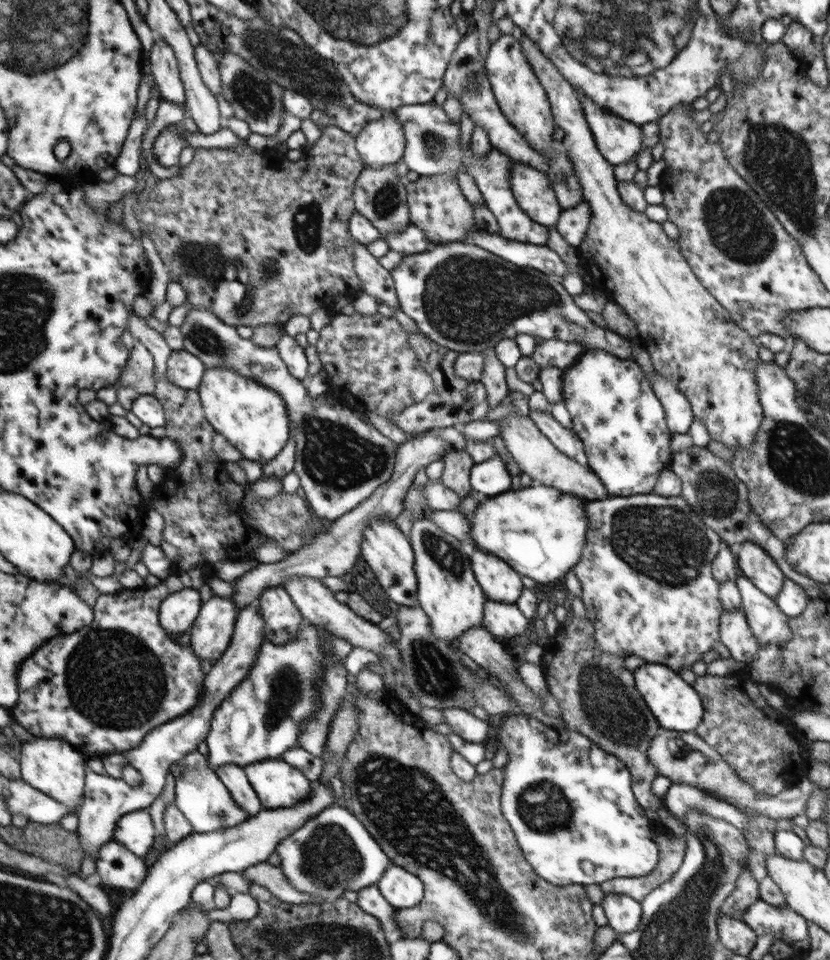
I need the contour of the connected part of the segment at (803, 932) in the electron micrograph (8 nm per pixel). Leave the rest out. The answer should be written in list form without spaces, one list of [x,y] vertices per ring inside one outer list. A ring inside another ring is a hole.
[[[761,899],[746,907],[742,922],[756,936],[774,933],[775,941],[782,941],[782,936],[788,937],[792,943],[809,940],[810,924],[803,916],[787,906],[770,906]]]

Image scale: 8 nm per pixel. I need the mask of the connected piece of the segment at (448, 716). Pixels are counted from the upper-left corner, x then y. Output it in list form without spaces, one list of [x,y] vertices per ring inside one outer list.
[[[458,707],[443,708],[441,711],[444,722],[450,726],[452,733],[471,743],[486,743],[492,726],[488,722],[494,721],[483,721],[466,709]]]

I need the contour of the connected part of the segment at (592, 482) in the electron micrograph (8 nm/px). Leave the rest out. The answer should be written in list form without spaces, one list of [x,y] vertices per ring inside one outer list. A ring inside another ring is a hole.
[[[514,409],[508,416],[502,418],[500,425],[502,425],[502,433],[499,435],[504,440],[504,445],[520,470],[530,476],[532,485],[557,488],[564,494],[581,496],[588,501],[600,501],[604,496],[608,496],[608,498],[612,496],[594,471],[559,452],[550,443],[550,439],[539,432],[538,426],[530,420],[529,416],[520,416]]]

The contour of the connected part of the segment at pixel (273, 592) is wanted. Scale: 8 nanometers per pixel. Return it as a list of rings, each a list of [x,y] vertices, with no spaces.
[[[274,586],[263,590],[256,602],[266,640],[286,644],[298,638],[305,620],[284,587]]]

